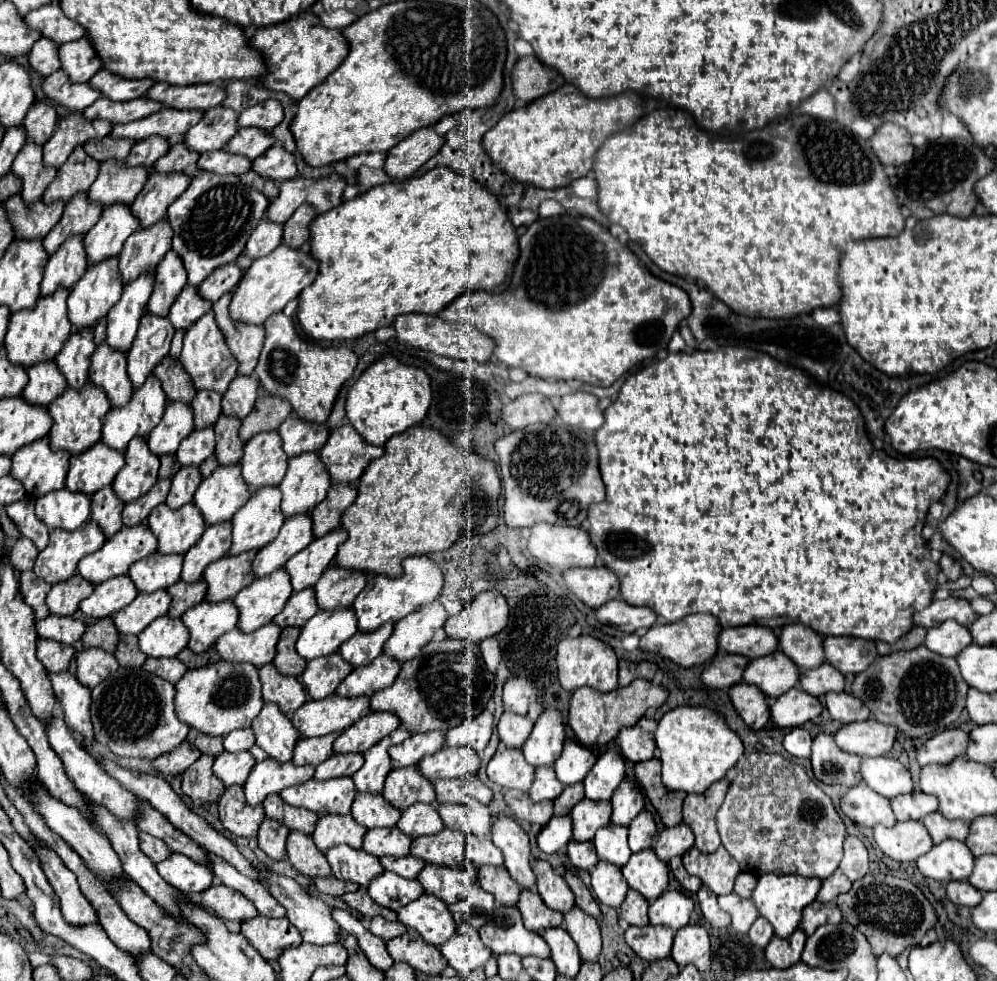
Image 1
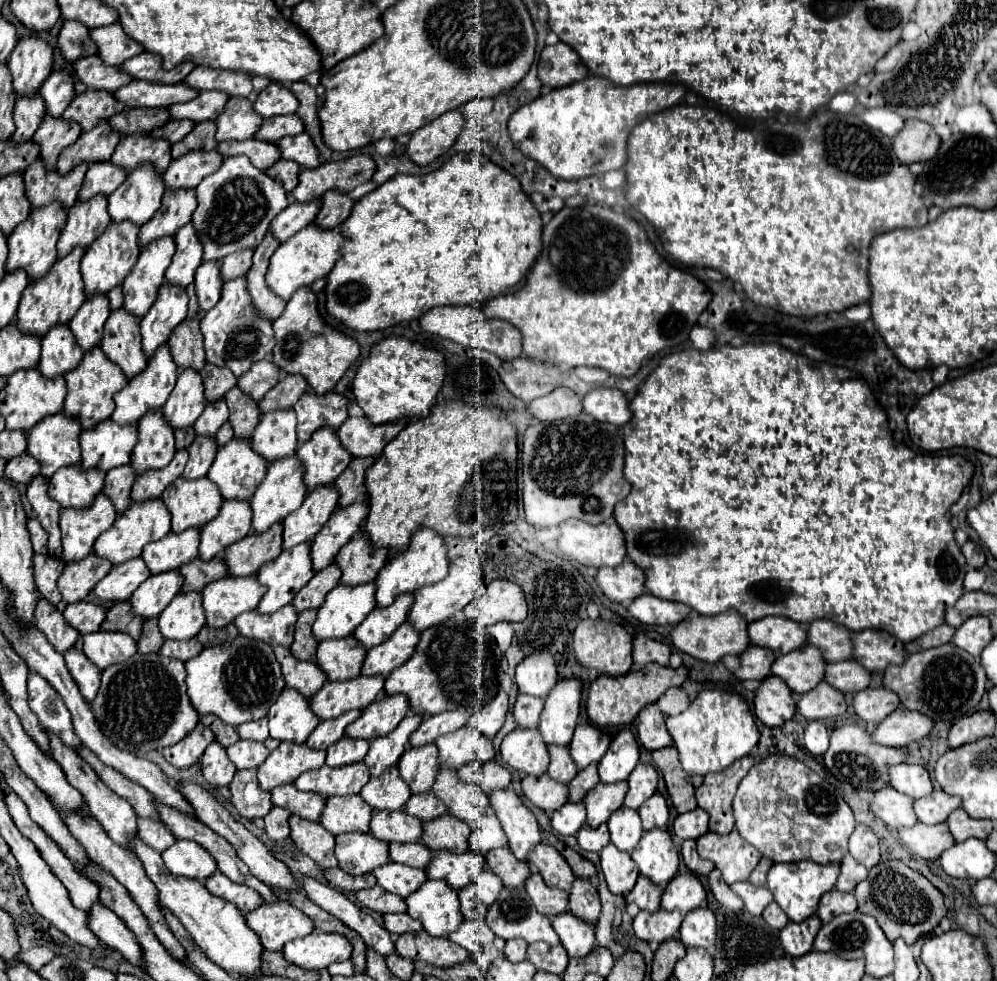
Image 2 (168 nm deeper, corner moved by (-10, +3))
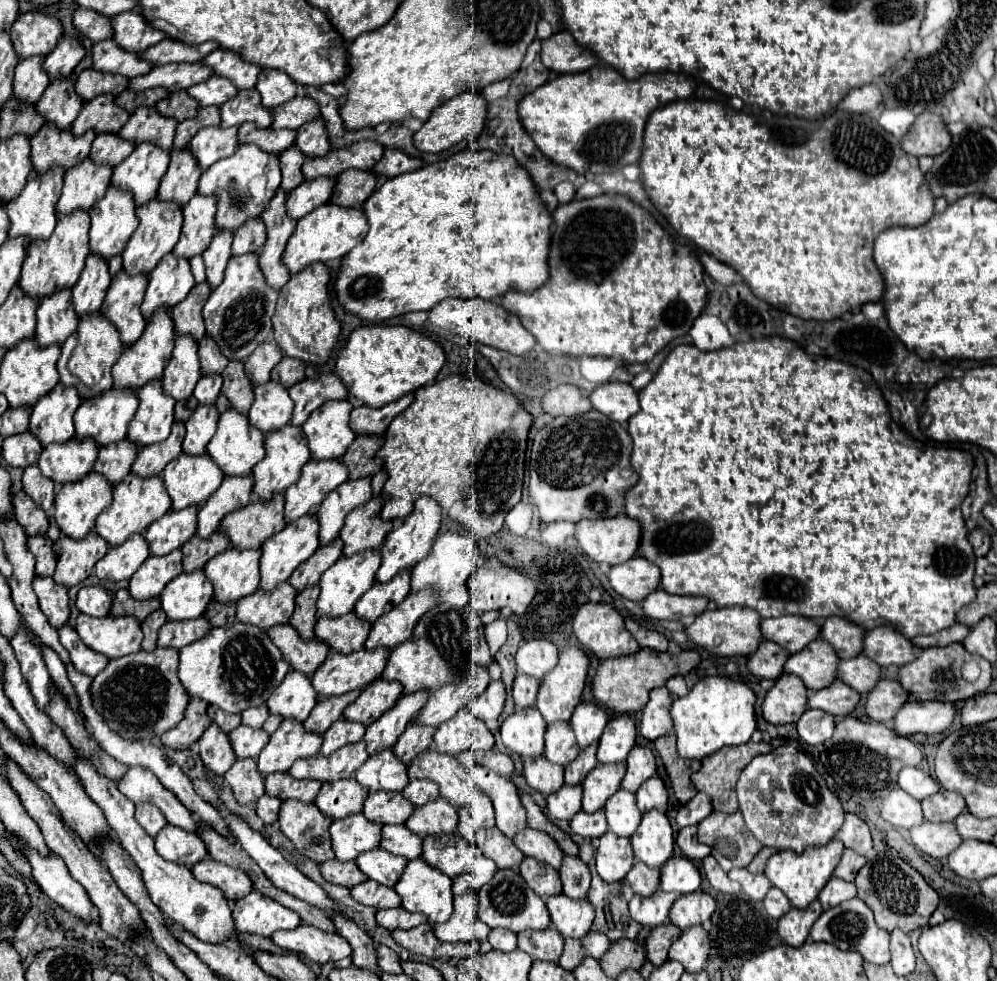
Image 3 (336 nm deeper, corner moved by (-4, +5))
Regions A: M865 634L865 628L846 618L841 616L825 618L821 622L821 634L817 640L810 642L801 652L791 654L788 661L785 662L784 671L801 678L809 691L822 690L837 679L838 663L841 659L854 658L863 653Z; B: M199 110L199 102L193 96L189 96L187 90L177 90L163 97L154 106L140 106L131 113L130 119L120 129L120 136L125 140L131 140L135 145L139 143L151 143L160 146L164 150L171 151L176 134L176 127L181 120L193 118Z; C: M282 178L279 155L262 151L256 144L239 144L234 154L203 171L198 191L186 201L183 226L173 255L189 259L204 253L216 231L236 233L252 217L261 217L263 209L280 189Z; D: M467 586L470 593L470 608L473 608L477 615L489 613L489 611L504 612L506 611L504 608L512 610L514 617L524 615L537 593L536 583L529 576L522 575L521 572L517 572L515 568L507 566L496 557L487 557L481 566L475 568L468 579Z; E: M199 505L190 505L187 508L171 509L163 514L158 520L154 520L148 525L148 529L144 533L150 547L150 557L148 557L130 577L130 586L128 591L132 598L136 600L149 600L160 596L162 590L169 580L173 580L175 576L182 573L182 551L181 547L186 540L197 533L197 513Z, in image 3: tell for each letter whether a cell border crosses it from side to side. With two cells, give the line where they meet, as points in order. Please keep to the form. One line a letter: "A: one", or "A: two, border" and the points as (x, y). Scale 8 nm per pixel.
A: two, border (819, 637), (825, 639), (841, 658)
B: two, border (155, 104), (159, 113), (174, 118), (178, 122)
C: two, border (197, 193), (211, 193), (217, 198), (214, 216), (214, 225), (217, 230)
D: one
E: two, border (180, 549), (177, 548), (162, 555), (150, 555)

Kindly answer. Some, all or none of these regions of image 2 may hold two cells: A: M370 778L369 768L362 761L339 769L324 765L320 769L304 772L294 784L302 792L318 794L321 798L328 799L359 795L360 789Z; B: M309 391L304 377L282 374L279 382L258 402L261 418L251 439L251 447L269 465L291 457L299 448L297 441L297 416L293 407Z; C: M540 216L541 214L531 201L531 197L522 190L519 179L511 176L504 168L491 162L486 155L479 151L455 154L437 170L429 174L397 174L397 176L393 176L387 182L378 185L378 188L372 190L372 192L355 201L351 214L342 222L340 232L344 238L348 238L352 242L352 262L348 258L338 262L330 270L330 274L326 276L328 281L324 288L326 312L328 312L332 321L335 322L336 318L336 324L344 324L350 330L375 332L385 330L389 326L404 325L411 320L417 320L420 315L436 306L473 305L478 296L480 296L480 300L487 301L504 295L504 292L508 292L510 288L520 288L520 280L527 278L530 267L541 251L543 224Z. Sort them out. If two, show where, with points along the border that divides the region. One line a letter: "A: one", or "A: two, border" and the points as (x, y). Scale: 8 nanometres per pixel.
A: one
B: two, border (292, 409), (278, 409), (261, 414)
C: one

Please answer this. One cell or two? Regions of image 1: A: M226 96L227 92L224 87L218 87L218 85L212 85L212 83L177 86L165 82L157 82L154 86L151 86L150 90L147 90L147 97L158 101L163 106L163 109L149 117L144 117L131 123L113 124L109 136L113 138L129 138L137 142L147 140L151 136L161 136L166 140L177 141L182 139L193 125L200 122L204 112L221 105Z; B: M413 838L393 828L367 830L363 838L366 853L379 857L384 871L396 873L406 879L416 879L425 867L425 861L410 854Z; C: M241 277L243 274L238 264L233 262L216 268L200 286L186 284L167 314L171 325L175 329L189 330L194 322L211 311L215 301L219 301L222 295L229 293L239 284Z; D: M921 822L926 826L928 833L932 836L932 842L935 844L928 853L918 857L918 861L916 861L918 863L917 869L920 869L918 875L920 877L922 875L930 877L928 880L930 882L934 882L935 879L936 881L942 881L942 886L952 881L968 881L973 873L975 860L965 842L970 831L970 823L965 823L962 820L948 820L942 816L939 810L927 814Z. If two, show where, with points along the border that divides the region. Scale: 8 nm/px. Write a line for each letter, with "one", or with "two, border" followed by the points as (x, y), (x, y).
A: two, border (163, 108), (195, 108), (203, 112)
B: two, border (409, 854), (401, 857), (385, 855), (379, 858)
C: two, border (195, 287), (203, 296), (212, 304)
D: two, border (964, 842), (956, 838), (948, 838), (935, 844)

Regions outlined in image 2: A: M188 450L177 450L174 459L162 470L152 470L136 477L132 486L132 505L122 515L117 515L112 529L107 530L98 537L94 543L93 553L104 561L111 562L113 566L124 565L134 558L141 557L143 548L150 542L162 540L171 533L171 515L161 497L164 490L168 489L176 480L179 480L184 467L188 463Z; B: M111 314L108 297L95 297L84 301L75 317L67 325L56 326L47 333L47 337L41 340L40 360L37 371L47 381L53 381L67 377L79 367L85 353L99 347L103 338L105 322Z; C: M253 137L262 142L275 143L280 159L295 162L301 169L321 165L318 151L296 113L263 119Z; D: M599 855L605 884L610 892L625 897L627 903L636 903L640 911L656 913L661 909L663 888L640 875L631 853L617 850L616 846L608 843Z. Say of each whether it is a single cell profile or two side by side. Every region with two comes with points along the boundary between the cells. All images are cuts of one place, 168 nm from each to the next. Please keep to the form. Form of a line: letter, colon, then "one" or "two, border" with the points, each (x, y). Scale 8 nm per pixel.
A: two, border (160, 499), (151, 499), (145, 502), (132, 501)
B: two, border (68, 325), (72, 338), (85, 352)
C: two, border (304, 132), (302, 131), (296, 135), (287, 135), (274, 142)
D: two, border (639, 874), (633, 886), (627, 897)

